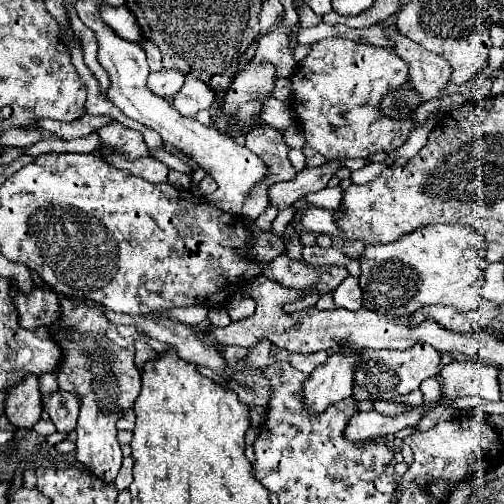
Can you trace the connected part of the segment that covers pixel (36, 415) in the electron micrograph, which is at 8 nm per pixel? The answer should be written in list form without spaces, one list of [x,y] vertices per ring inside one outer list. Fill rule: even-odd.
[[[25,375],[17,385],[5,391],[5,415],[15,427],[31,429],[41,419],[41,391],[39,377]]]

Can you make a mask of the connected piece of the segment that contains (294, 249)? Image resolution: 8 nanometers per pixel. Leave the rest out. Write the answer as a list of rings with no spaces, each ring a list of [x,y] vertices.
[[[292,222],[287,225],[284,235],[287,238],[287,244],[285,245],[286,254],[294,260],[304,261],[302,256],[303,245],[298,234],[294,230]]]

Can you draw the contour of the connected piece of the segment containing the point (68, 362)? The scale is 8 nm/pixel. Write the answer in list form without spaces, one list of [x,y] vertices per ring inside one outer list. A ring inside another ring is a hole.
[[[61,297],[61,315],[51,325],[51,339],[63,347],[63,363],[59,363],[59,371],[55,371],[59,391],[71,391],[79,395],[79,421],[77,421],[77,459],[89,465],[91,473],[113,481],[121,467],[121,447],[117,441],[115,423],[123,417],[125,411],[131,409],[139,391],[141,391],[141,373],[135,367],[135,351],[115,347],[107,339],[107,317],[99,307],[91,307],[79,299],[79,307],[75,307],[73,297]]]

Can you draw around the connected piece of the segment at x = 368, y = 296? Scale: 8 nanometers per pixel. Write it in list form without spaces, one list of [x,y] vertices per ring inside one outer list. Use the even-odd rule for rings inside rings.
[[[425,225],[389,245],[367,245],[359,257],[363,307],[381,315],[411,317],[425,305],[451,305],[471,311],[481,301],[485,275],[485,241],[465,225]],[[381,285],[381,289],[373,289]]]

